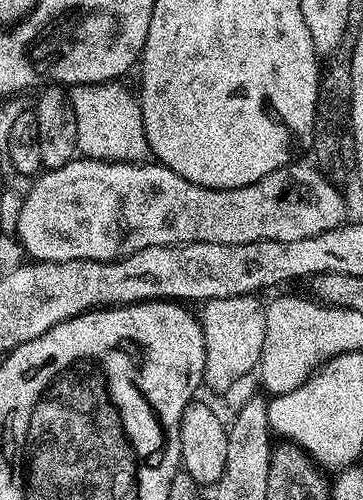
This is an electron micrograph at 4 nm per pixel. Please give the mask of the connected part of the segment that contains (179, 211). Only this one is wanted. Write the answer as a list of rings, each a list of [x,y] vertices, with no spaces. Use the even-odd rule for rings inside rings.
[[[73,158],[68,164],[58,166],[57,169],[41,171],[31,181],[32,189],[24,196],[20,204],[20,213],[16,216],[16,232],[20,235],[20,244],[29,252],[33,261],[49,260],[50,262],[70,262],[71,260],[121,260],[124,256],[134,254],[138,250],[146,250],[150,246],[166,246],[167,244],[245,244],[259,240],[273,240],[274,242],[298,242],[298,238],[314,238],[314,234],[322,234],[326,230],[334,230],[345,223],[344,206],[346,199],[336,195],[328,184],[321,180],[315,172],[308,168],[290,168],[282,172],[274,170],[266,174],[258,182],[241,188],[207,188],[198,186],[194,182],[186,182],[174,170],[165,168],[159,162],[145,162],[143,164],[117,164],[107,160],[90,160],[87,158]]]

